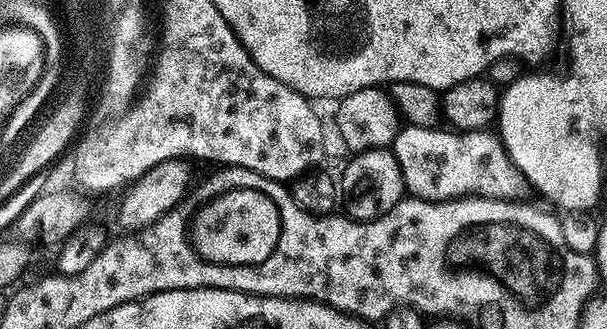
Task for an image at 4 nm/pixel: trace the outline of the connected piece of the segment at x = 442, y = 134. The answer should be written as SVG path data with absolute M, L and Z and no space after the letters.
M403 125L394 138L393 151L400 164L406 190L415 198L443 202L451 197L463 197L482 180L493 178L494 170L514 170L512 160L502 147L497 133L489 129L455 132L433 126Z

